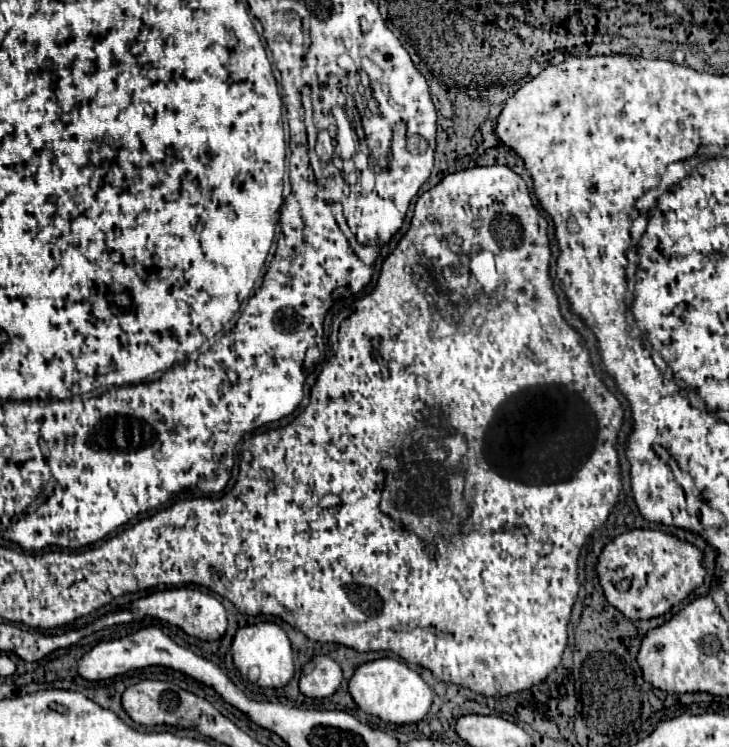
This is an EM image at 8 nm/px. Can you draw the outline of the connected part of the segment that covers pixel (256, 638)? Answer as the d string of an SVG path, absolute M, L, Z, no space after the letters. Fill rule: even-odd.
M260 621L252 623L246 627L240 627L234 635L232 641L232 655L234 655L234 665L242 675L256 665L260 667L260 687L282 687L294 677L294 655L292 655L292 645L284 629L272 621Z

